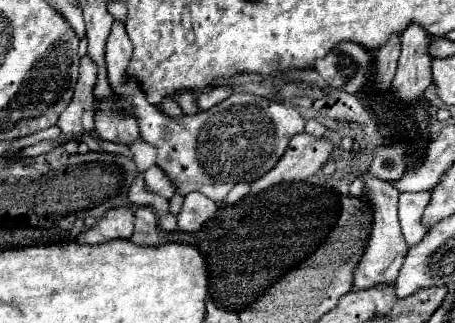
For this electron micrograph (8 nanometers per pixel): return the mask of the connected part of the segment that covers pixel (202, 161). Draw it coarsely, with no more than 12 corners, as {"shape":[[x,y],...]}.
{"shape":[[115,22],[109,84],[181,194],[221,204],[303,132],[293,106],[245,92],[171,118],[137,84]]}

